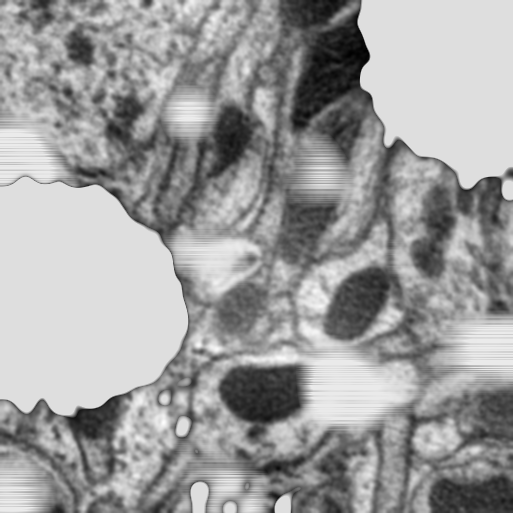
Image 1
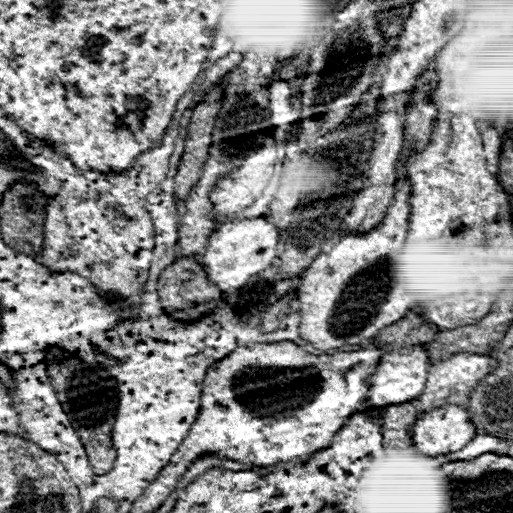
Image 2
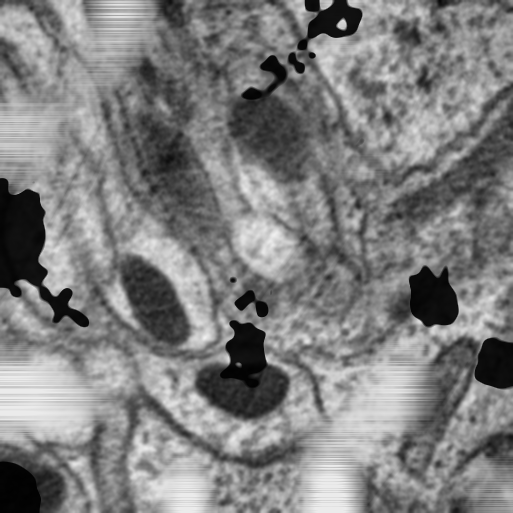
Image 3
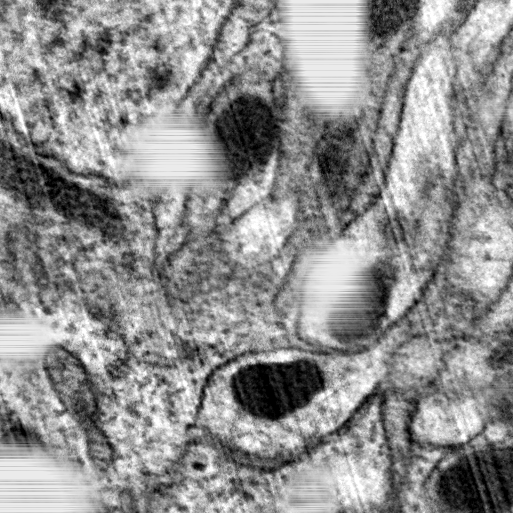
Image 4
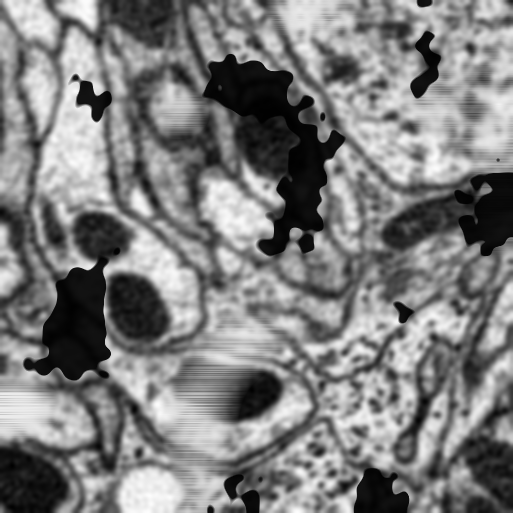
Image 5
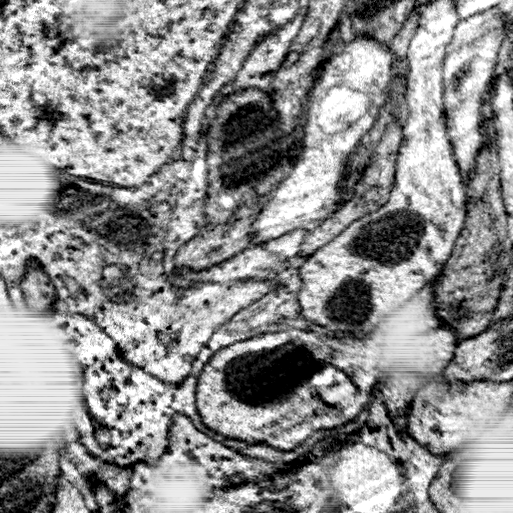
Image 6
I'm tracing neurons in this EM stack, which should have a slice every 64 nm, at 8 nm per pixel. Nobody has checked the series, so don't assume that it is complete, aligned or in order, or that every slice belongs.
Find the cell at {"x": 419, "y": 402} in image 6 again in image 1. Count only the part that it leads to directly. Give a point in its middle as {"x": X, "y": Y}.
{"x": 436, "y": 439}

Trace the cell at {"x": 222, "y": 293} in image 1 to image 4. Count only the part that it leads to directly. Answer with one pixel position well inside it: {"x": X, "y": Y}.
{"x": 262, "y": 232}

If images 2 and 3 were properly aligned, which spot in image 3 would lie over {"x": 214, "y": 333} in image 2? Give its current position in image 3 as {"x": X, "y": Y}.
{"x": 303, "y": 335}

